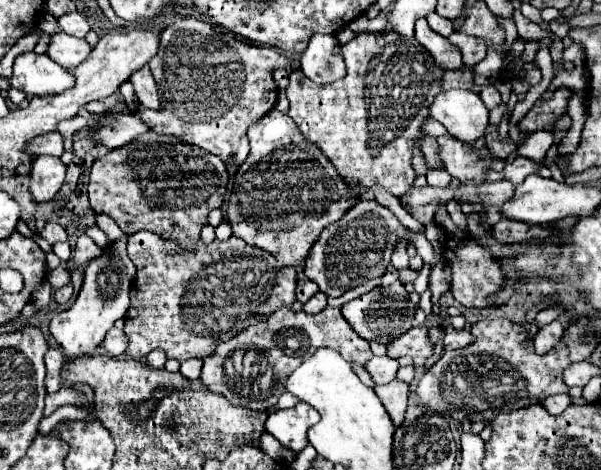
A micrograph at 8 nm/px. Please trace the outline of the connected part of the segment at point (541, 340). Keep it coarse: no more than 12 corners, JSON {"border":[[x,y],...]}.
{"border":[[563,323],[543,325],[533,337],[535,351],[545,355],[563,335]]}

